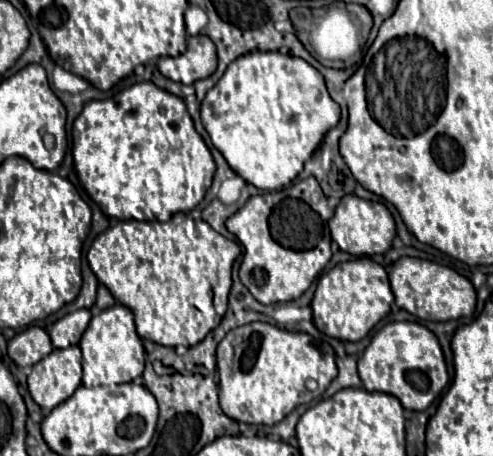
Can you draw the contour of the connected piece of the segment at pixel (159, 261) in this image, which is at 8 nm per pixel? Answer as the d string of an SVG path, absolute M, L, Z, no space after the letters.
M175 214L167 222L139 222L121 220L101 232L87 252L89 266L97 280L109 288L113 298L127 306L135 316L137 334L161 346L195 346L211 330L215 330L227 312L227 298L231 290L231 270L239 258L237 242L217 234L207 222L197 222L187 214Z

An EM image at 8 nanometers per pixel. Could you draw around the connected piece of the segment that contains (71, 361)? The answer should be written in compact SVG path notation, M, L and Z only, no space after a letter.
M69 346L65 350L53 350L49 356L45 356L39 364L33 366L31 374L27 376L31 398L43 408L53 410L63 400L67 400L79 386L81 386L81 350L79 346Z

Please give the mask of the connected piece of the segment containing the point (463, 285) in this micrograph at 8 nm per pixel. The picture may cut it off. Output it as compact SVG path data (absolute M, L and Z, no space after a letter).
M399 258L389 270L389 280L395 304L421 320L447 322L471 316L475 312L477 294L473 284L447 266L419 258Z

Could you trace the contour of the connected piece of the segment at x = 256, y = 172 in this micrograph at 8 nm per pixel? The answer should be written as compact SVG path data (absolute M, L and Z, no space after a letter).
M249 52L245 56L239 56L235 62L231 62L227 66L227 72L221 76L221 80L207 92L205 96L205 104L201 102L201 122L203 122L203 116L205 116L205 130L213 142L215 148L219 148L219 152L223 154L223 158L227 160L227 164L231 164L231 170L235 174L239 174L245 182L253 184L255 188L259 190L281 190L285 186L289 186L297 174L303 170L303 164L305 160L313 154L313 150L321 144L323 136L329 132L329 128L335 128L339 124L339 118L341 118L341 112L339 112L339 106L331 100L327 88L325 88L325 80L323 76L311 66L307 64L305 60L301 58L293 58L289 54L281 54L281 52Z

